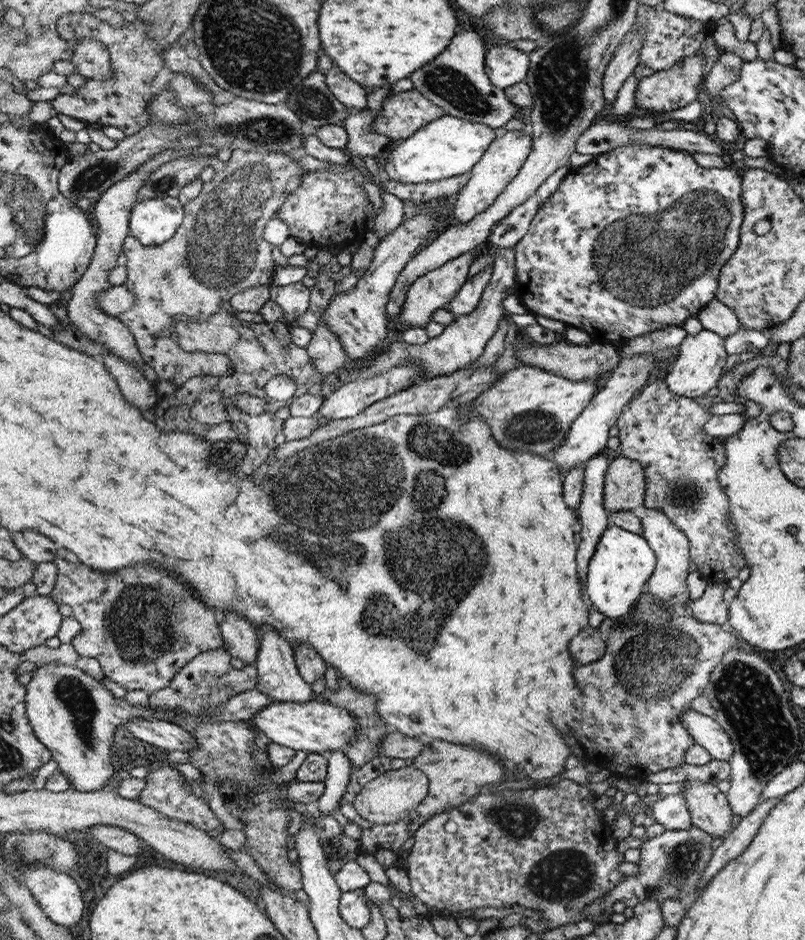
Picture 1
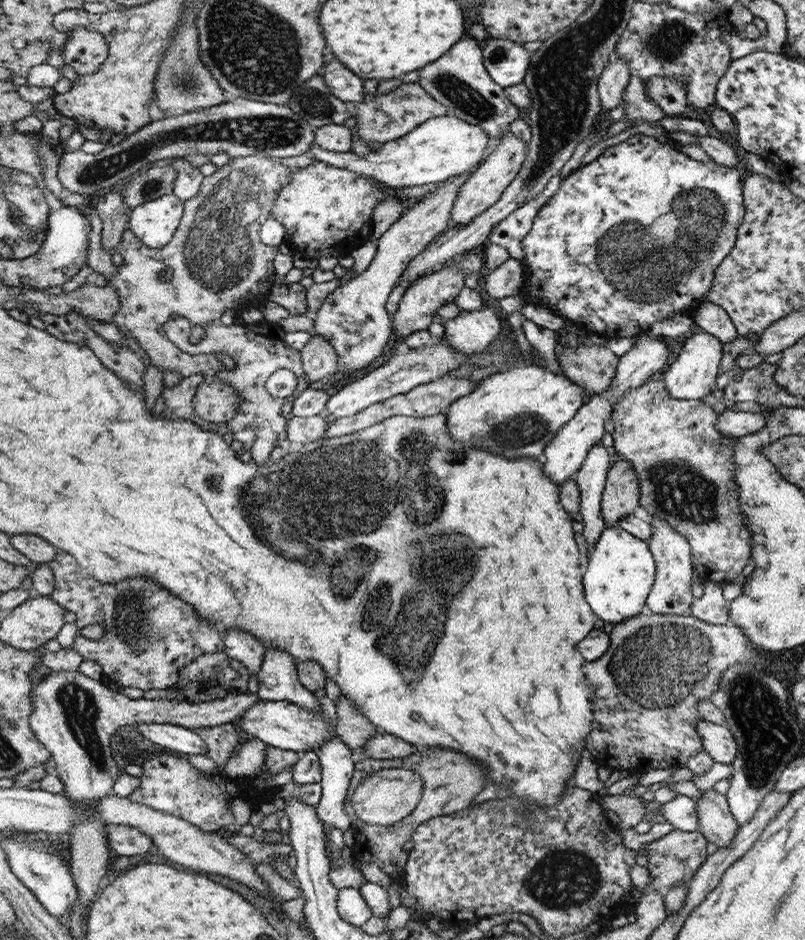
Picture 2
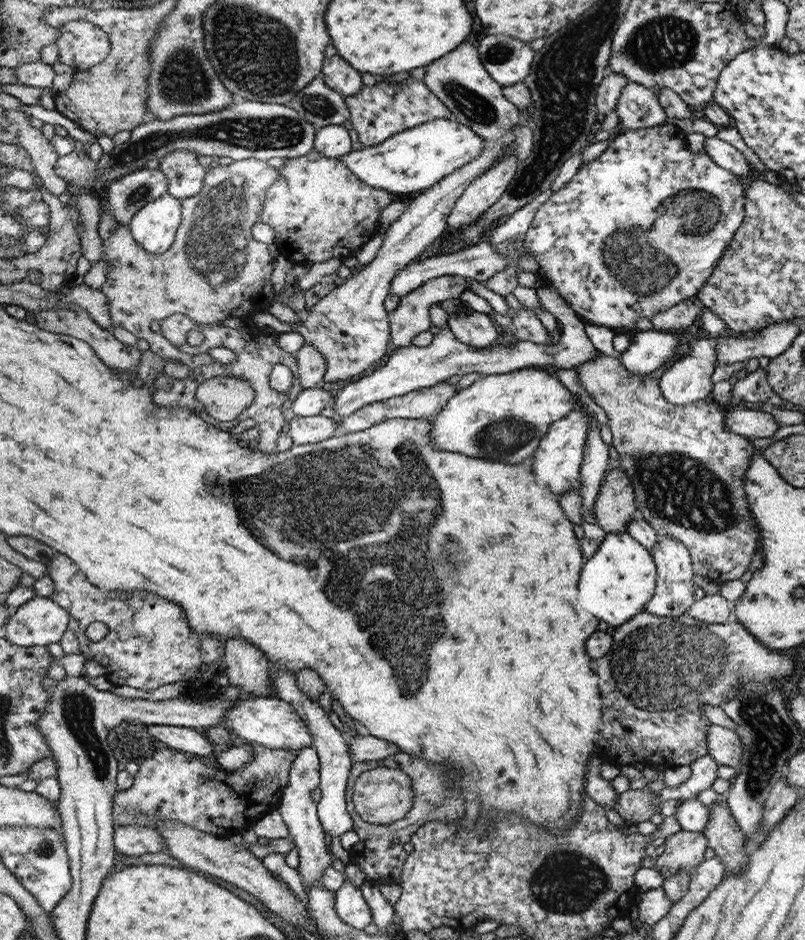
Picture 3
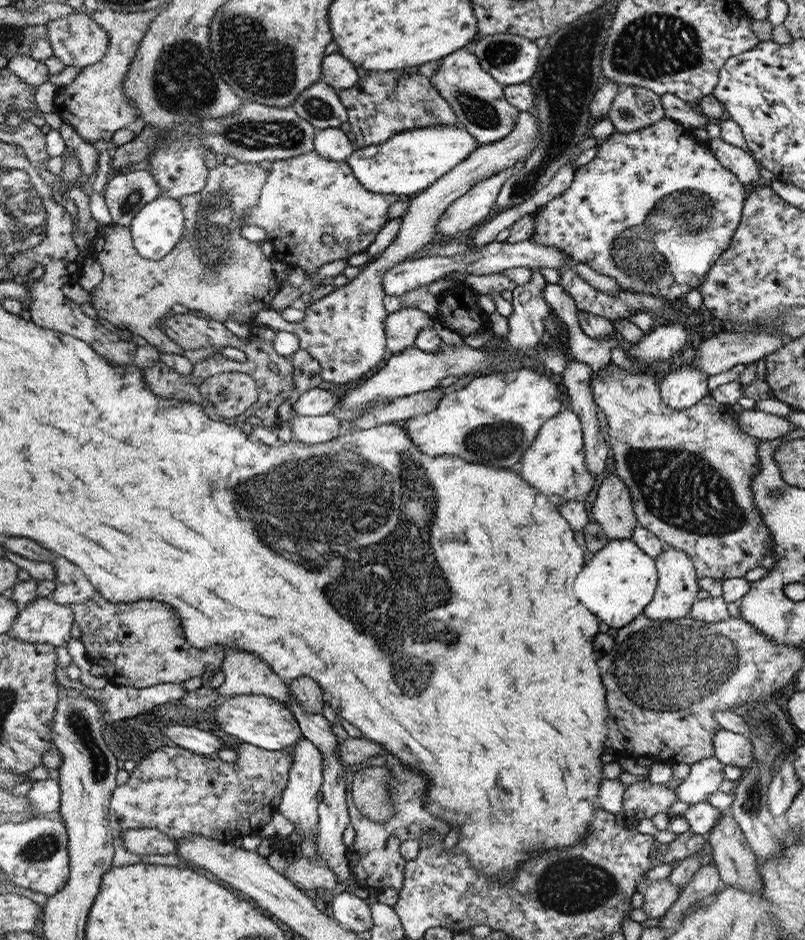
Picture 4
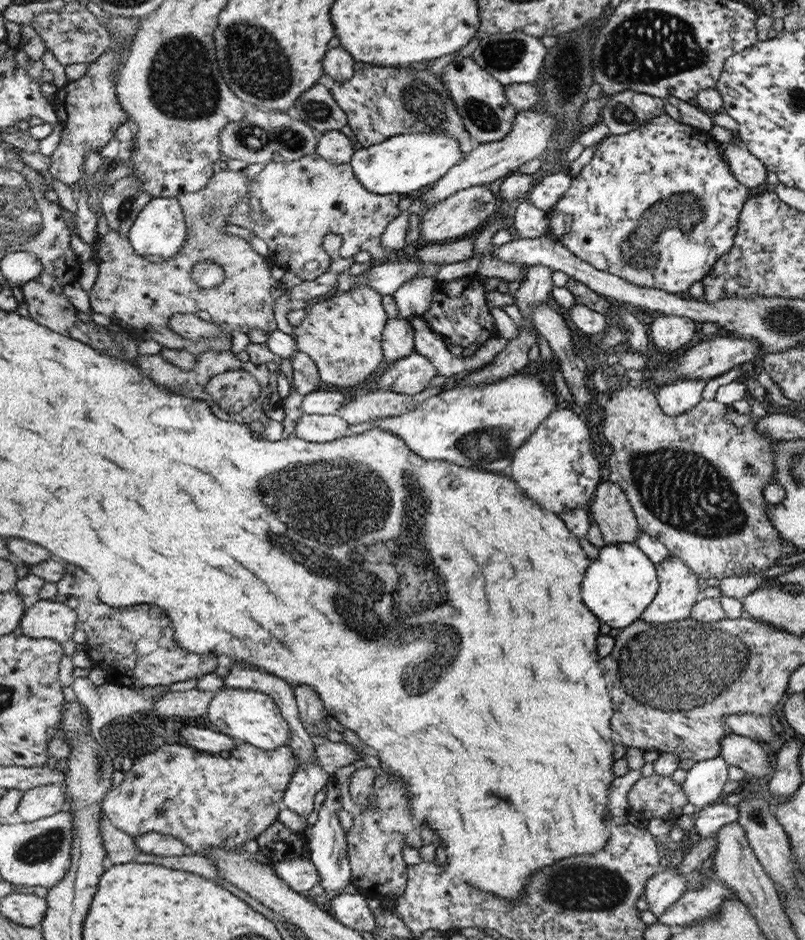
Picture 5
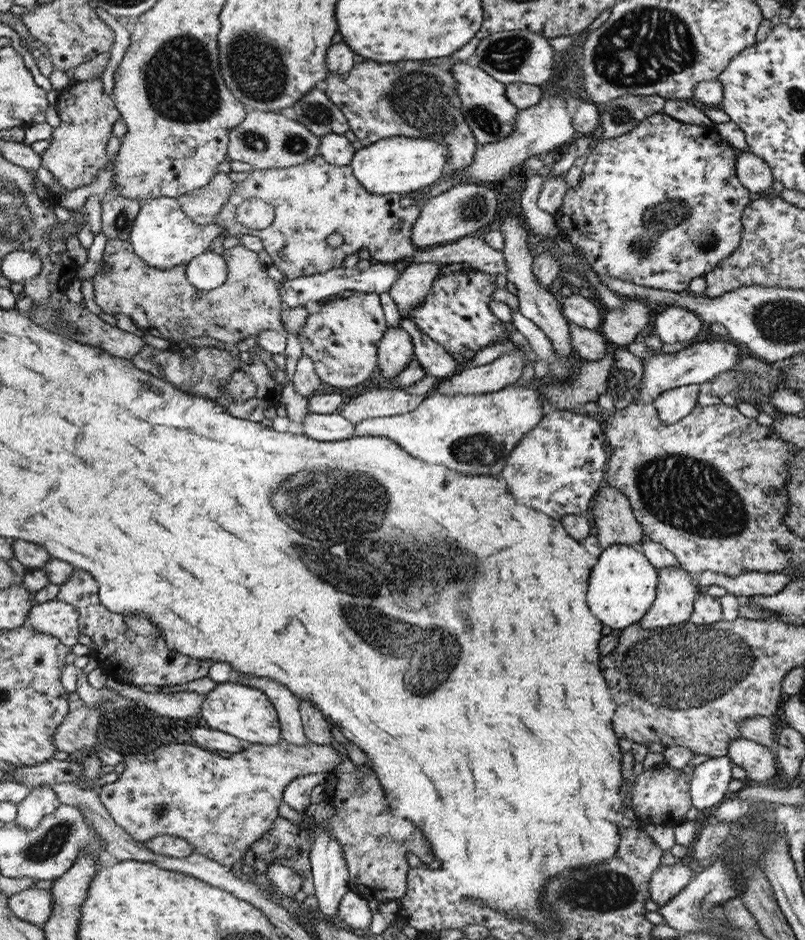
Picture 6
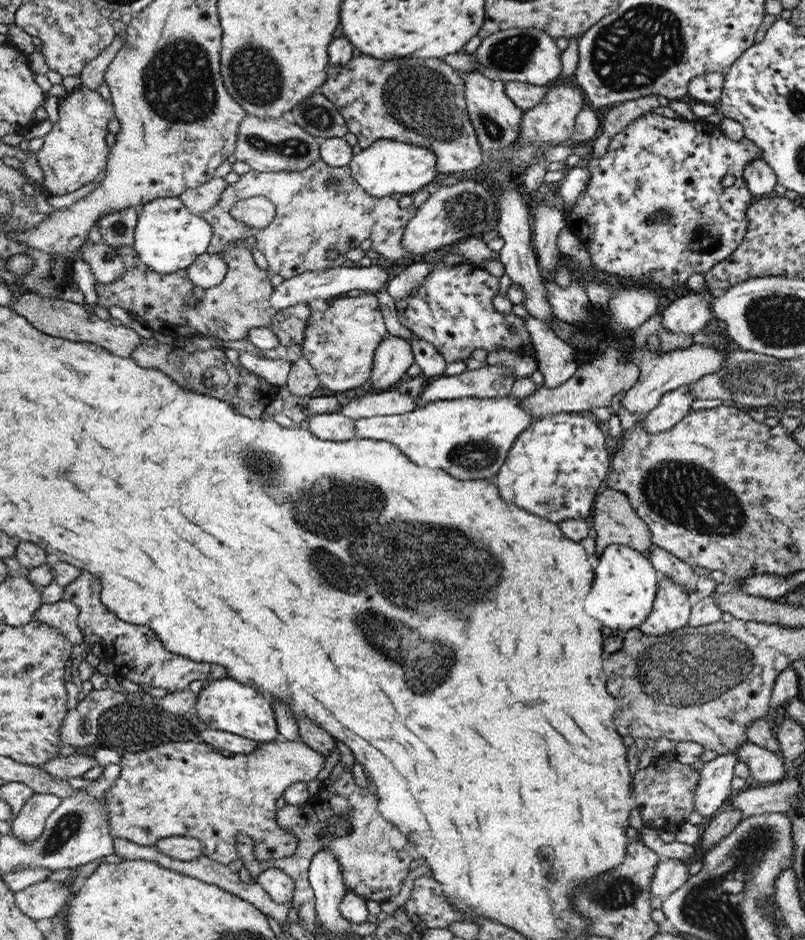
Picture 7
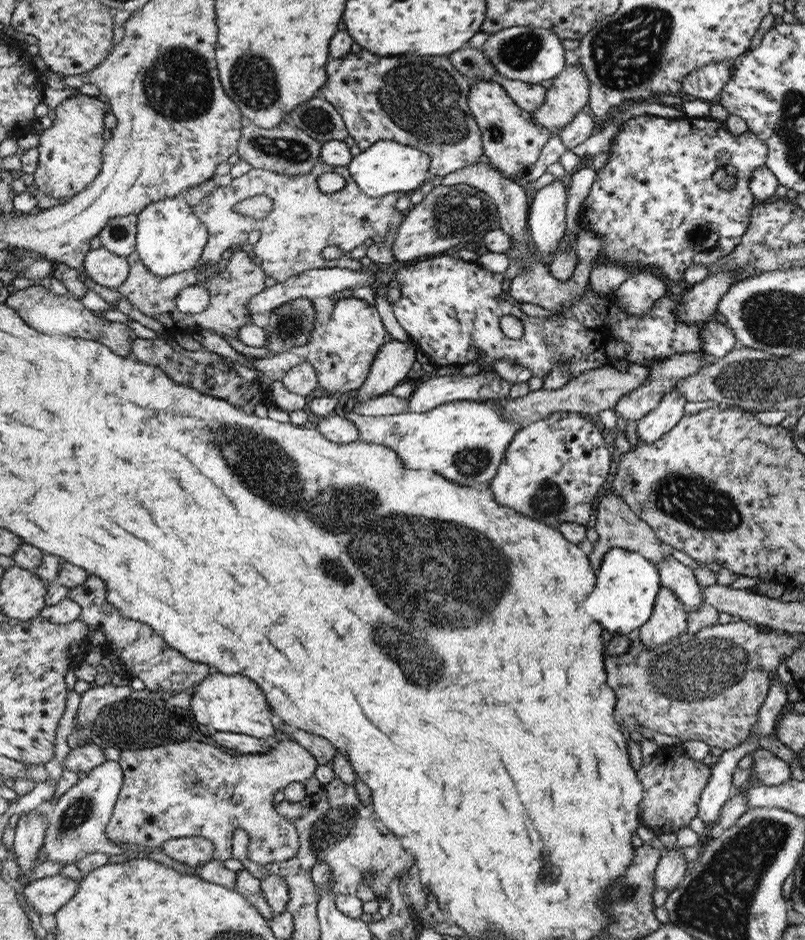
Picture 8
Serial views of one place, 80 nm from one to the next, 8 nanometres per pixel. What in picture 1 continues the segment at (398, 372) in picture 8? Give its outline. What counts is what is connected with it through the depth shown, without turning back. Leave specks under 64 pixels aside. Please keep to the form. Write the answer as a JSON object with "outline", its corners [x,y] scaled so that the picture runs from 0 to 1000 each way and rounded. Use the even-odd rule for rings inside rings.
{"outline":[[[589,266],[576,269],[571,273],[563,274],[561,278],[554,279],[553,282],[545,283],[543,286],[529,290],[527,295],[519,296],[508,306],[503,323],[498,329],[497,343],[511,348],[517,346],[520,348],[529,348],[535,341],[538,332],[544,329],[553,328],[555,323],[566,315],[571,305],[583,296],[583,285],[591,273]]]}

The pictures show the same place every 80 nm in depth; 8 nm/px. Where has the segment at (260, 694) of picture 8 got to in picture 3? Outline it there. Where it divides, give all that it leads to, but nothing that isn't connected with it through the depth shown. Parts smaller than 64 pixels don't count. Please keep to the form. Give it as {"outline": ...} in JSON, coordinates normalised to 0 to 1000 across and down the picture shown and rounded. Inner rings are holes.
{"outline":[[[313,740],[307,745],[296,744],[277,766],[276,772],[288,778],[298,790],[366,799],[389,791],[389,782],[385,781],[379,766],[365,756],[359,747],[340,740]]]}

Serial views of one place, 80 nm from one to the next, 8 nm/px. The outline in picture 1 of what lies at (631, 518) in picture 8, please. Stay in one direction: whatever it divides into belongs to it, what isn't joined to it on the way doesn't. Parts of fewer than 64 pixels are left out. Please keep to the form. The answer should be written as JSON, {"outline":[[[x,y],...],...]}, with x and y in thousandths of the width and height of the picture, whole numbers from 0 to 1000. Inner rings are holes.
{"outline":[[[766,486],[757,490],[749,517],[750,543],[770,545],[801,537],[805,511],[795,491],[784,487]]]}

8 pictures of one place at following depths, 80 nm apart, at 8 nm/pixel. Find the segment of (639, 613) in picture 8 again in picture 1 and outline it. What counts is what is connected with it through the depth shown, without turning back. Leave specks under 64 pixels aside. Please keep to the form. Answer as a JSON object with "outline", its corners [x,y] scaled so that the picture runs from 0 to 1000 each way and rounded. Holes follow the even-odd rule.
{"outline":[[[755,559],[745,571],[732,602],[728,628],[733,632],[735,643],[753,656],[766,660],[791,644],[807,615],[811,614],[816,590],[806,576],[796,568],[778,564],[776,561]]]}

